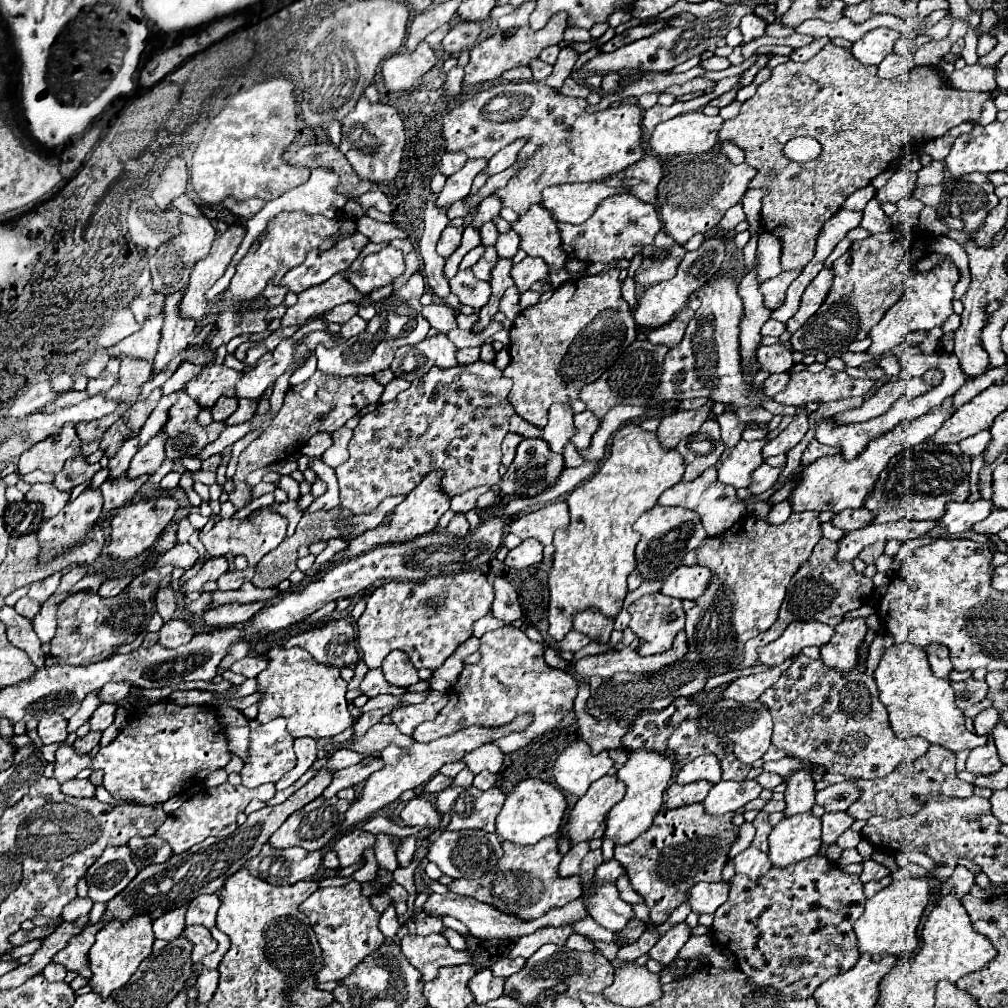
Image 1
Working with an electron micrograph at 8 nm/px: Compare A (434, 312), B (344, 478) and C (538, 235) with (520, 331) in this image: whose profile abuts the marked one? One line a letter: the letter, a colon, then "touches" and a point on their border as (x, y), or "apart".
A: apart
B: touches (509, 391)
C: touches (563, 283)

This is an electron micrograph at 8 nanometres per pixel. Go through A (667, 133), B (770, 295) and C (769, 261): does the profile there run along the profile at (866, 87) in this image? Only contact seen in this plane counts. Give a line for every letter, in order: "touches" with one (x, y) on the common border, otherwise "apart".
A: touches (720, 131)
B: touches (792, 268)
C: touches (781, 245)

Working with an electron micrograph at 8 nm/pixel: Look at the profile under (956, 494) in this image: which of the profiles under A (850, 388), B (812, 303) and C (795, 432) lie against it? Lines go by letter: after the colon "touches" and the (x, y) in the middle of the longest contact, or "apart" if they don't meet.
A: apart
B: apart
C: apart

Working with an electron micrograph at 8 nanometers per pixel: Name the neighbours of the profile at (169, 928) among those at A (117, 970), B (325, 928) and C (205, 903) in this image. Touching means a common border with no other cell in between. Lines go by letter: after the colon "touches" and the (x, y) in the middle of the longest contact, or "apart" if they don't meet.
A: touches (153, 931)
B: apart
C: touches (184, 915)

